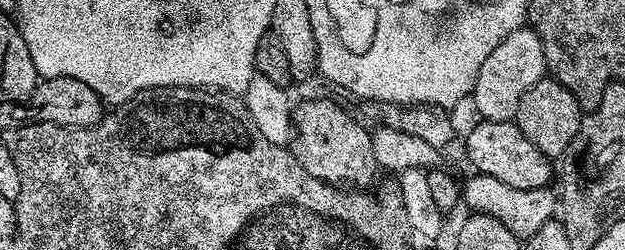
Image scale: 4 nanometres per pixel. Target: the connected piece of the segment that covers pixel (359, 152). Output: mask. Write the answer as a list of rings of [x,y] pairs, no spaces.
[[[315,99],[313,101],[299,100],[292,109],[294,115],[294,132],[296,136],[292,141],[292,152],[299,163],[316,179],[328,182],[335,187],[370,187],[374,176],[380,173],[376,163],[376,155],[372,151],[372,133],[365,129],[354,117],[349,117],[334,99]]]

